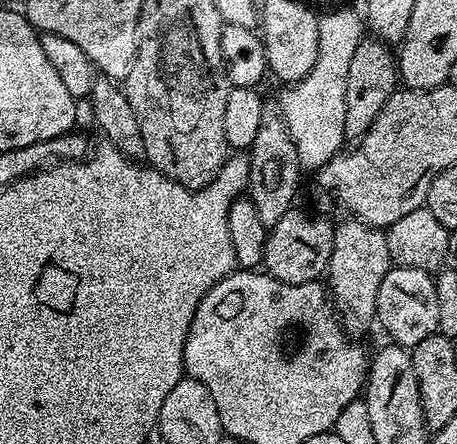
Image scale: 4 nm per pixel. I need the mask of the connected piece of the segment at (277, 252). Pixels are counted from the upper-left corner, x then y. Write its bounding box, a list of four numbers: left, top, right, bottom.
[263,207,334,283]

